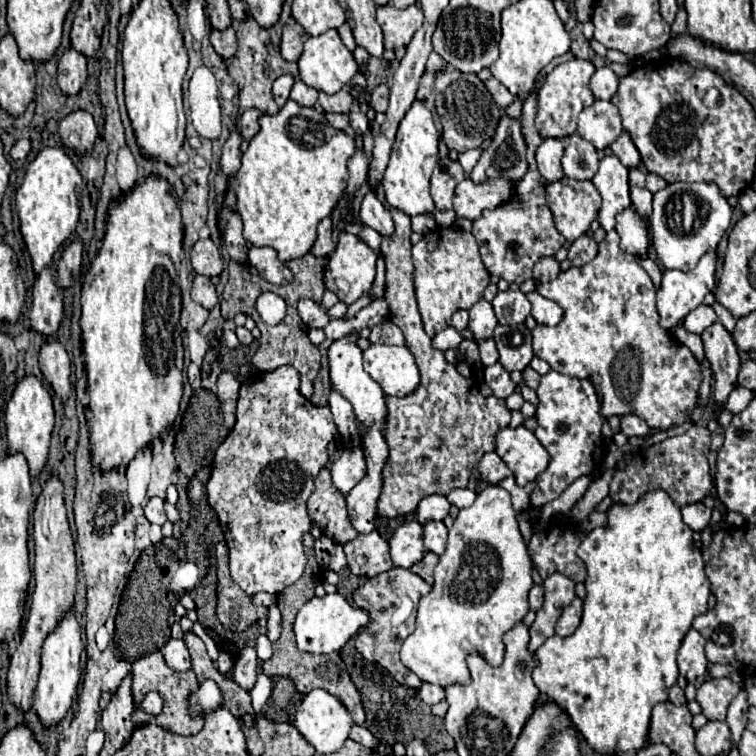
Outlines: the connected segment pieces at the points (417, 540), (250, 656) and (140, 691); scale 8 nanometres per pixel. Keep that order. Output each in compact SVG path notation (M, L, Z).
M416 520L404 522L390 538L390 556L394 566L410 568L424 558L424 544L422 544L424 526Z
M244 648L236 658L234 682L244 690L252 690L254 684L256 684L256 674L258 674L256 650L254 648Z
M154 652L154 654L142 656L138 662L134 662L130 672L132 672L132 696L134 696L134 704L136 704L136 710L134 710L136 726L142 726L142 708L138 704L142 702L142 696L146 696L146 692L154 690L162 696L164 706L162 706L162 712L152 718L152 724L162 726L162 728L166 728L174 734L182 734L182 736L198 734L202 730L202 726L204 726L202 718L190 718L190 714L186 714L186 694L190 694L190 690L194 690L194 686L198 686L198 680L192 670L178 674L176 670L170 670L166 666L160 652Z

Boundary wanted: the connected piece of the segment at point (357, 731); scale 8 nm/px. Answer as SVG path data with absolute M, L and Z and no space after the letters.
M358 724L352 725L349 738L364 746L368 746L368 748L376 748L376 746L380 744L380 740L378 740L378 738L376 738L376 736L374 736L374 734L372 734L368 728L358 726Z

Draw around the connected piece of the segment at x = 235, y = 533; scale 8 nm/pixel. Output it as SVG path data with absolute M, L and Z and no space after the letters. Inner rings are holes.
M296 368L256 372L242 384L236 424L216 450L206 494L226 536L230 574L246 594L278 594L302 576L306 566L302 536L310 532L306 500L318 470L328 462L326 446L334 436L330 410L314 406L300 394Z

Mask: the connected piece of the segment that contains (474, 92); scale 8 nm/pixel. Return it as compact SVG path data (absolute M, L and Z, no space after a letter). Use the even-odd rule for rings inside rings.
M458 70L440 72L434 80L434 94L436 112L442 124L442 138L450 150L466 152L470 148L478 148L484 140L494 136L496 126L502 118L502 110L496 106L488 88L476 74L462 74Z

